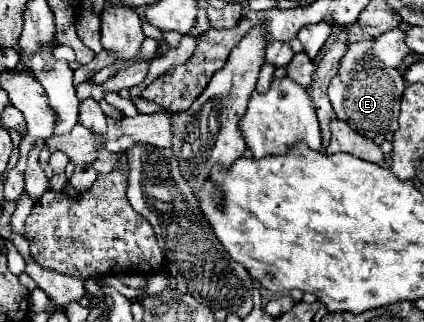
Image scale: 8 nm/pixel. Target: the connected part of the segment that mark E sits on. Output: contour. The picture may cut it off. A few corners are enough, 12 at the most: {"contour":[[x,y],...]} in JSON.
{"contour":[[347,46],[329,84],[339,120],[365,138],[397,130],[403,76]]}

